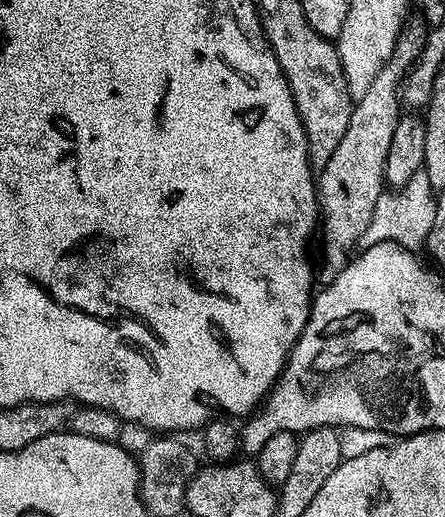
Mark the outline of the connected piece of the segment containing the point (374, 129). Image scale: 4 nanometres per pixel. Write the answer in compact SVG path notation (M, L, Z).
M408 24L401 30L398 40L394 44L394 52L390 56L390 60L384 65L382 72L378 72L378 76L374 76L374 84L370 84L366 96L355 99L350 124L346 128L346 132L342 132L342 140L338 140L338 149L319 171L318 206L322 211L322 230L324 226L324 258L328 261L332 272L339 272L348 265L354 251L361 245L366 228L370 228L370 220L374 216L374 208L378 204L381 194L385 193L386 155L390 153L390 139L394 136L394 128L402 117L402 111L400 111L402 87L409 70L415 66L420 58L420 53L424 50L426 30L423 25L420 26Z

